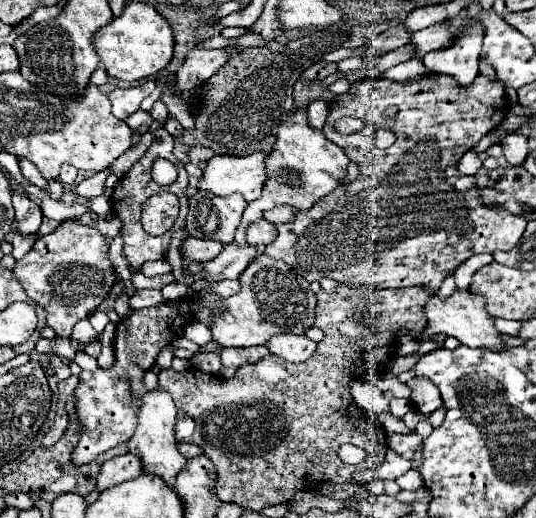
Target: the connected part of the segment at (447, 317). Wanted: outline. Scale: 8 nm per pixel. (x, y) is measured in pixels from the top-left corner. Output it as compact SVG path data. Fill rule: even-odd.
M455 290L451 296L441 298L435 292L429 292L427 298L427 306L423 308L425 316L427 316L427 326L421 332L421 338L427 340L433 334L447 334L447 336L455 336L461 344L477 348L477 346L485 346L491 350L501 350L503 342L499 338L499 332L493 328L489 314L485 310L485 298L479 294L471 294L469 290Z

